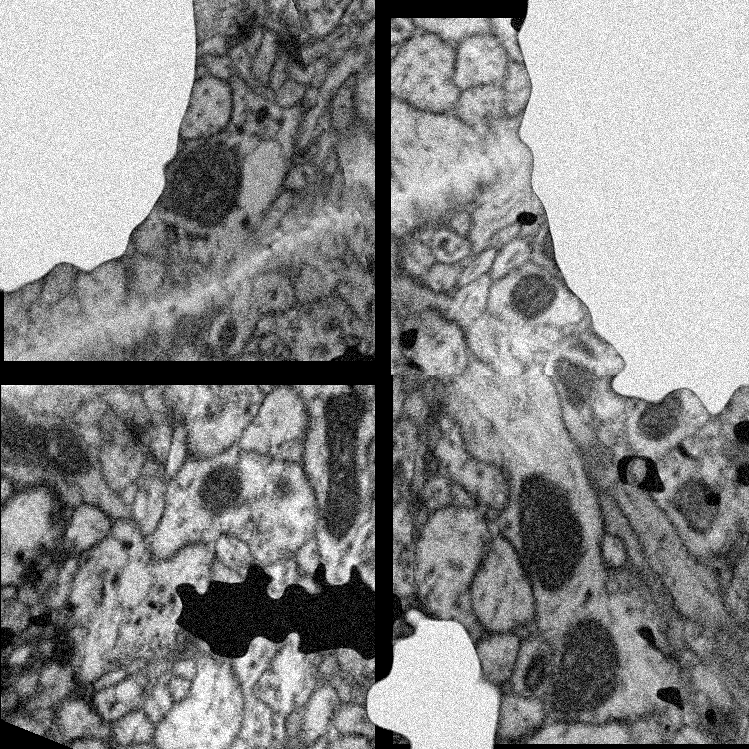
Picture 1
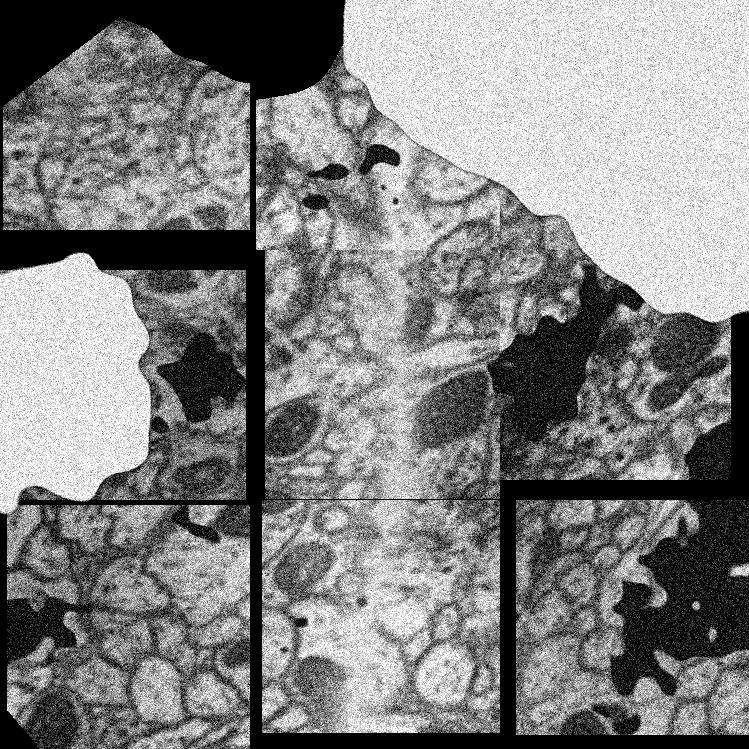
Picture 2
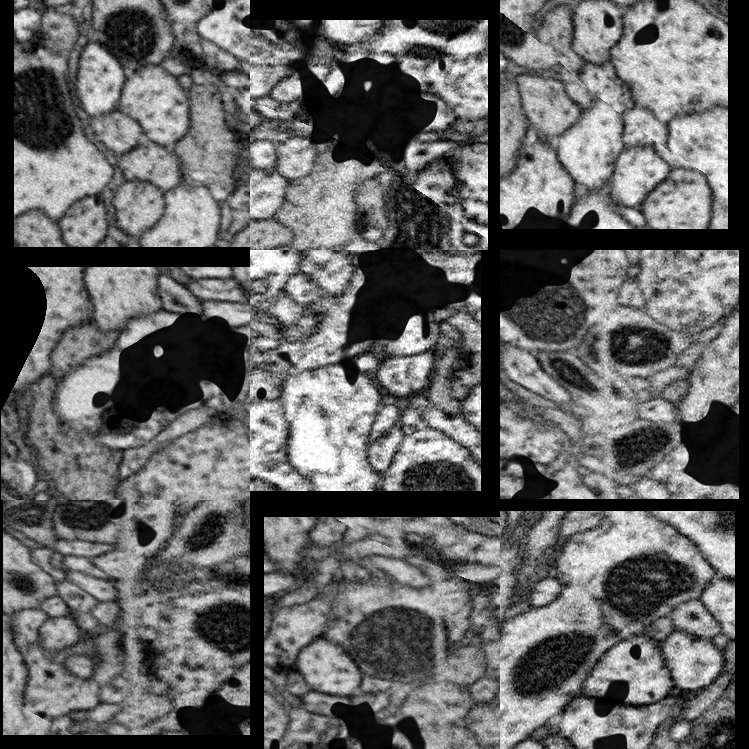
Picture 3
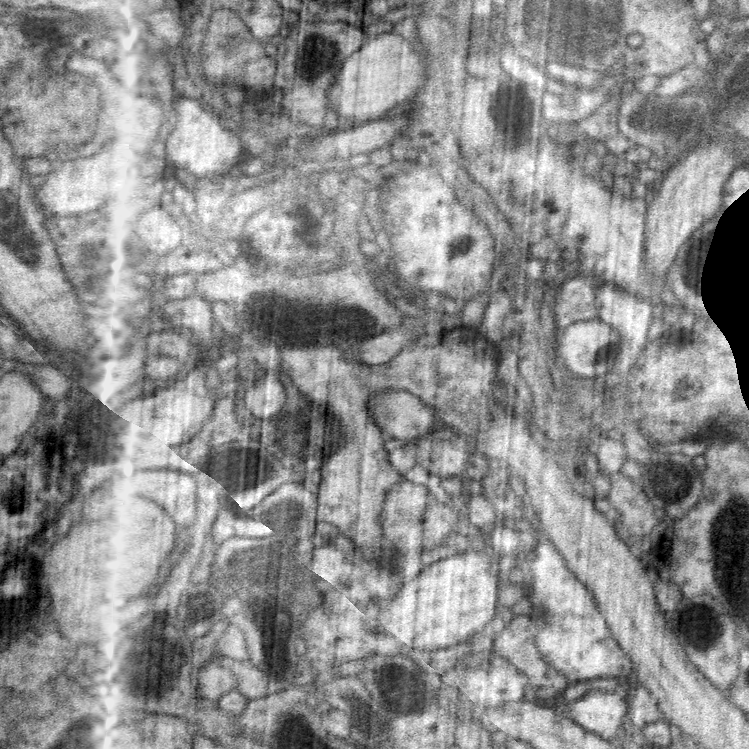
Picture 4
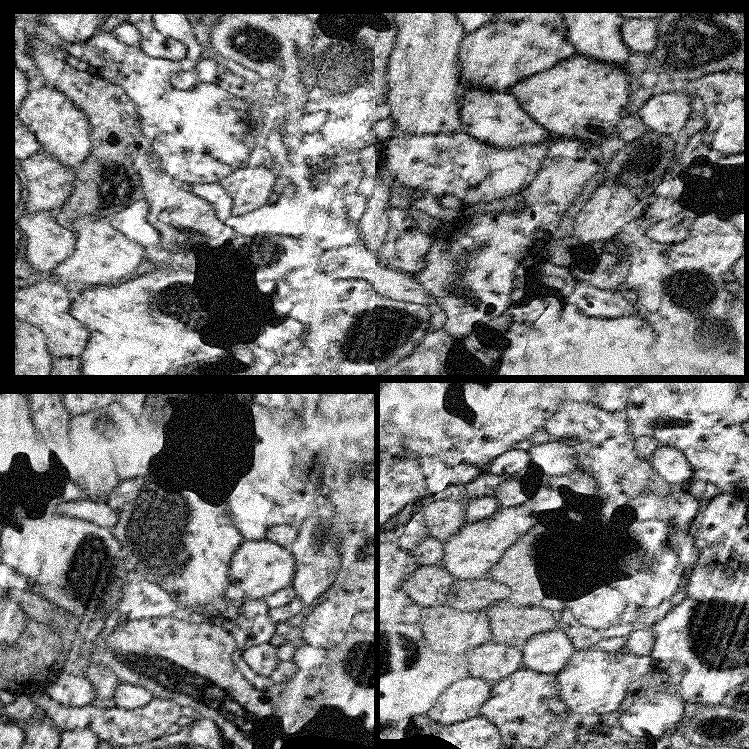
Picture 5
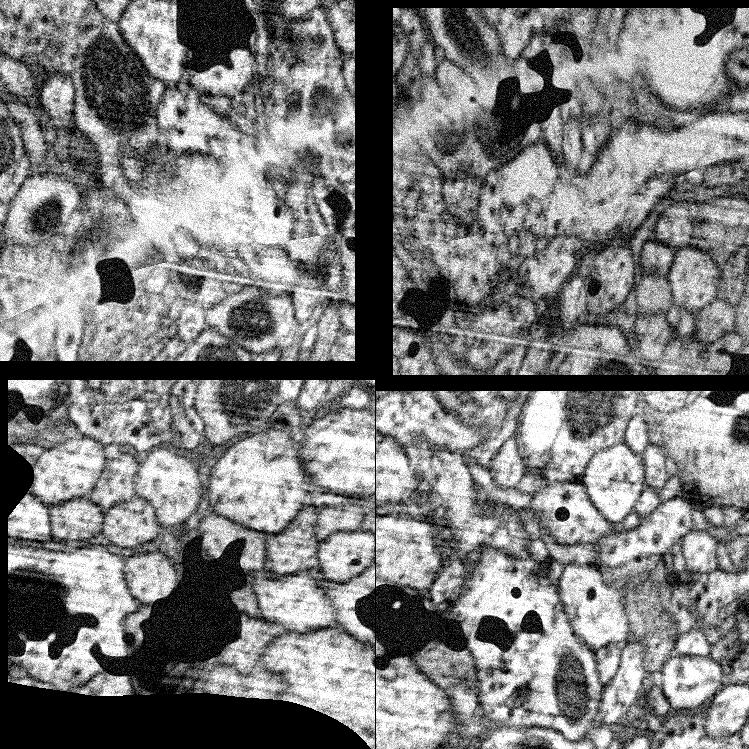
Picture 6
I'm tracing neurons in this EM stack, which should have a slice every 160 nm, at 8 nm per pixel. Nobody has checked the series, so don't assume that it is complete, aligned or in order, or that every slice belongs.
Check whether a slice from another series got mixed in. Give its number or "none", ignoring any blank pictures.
4

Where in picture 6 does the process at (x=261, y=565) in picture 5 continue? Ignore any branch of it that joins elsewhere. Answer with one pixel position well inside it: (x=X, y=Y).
(x=615, y=479)

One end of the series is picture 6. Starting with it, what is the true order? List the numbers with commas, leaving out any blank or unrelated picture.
6, 1, 3, 2, 5

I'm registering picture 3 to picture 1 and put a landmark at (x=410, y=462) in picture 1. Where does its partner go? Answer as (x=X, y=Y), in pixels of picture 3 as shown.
(x=288, y=299)

